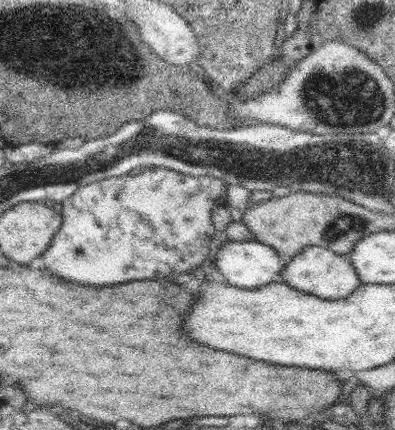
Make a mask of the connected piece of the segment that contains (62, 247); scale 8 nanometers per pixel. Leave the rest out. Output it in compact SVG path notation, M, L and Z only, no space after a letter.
M148 167L144 172L137 171L118 177L110 177L77 187L76 191L61 203L60 229L54 234L50 245L43 253L45 268L59 280L66 279L66 281L82 283L82 285L116 285L116 283L128 283L128 281L136 281L136 279L164 279L170 273L174 275L174 273L184 273L184 271L194 271L194 273L199 274L198 267L208 257L209 240L212 235L216 235L216 229L213 227L211 220L212 210L218 206L227 206L227 183L210 176L196 177L173 169Z

